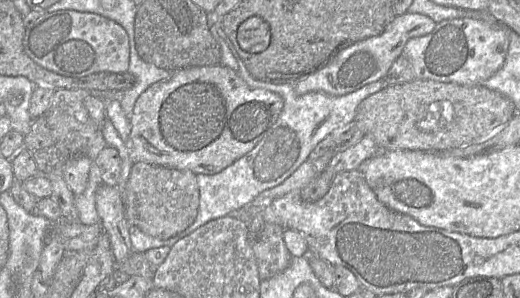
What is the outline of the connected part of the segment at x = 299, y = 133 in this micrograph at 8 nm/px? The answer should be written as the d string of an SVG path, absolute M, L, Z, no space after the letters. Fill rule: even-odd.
M236 57L236 59L238 63L236 72L249 87L267 89L283 98L284 106L276 123L254 148L230 166L216 174L196 175L200 202L196 220L187 229L169 239L158 239L145 234L137 227L130 226L129 234L135 252L144 254L150 249L161 246L168 246L171 249L179 239L189 235L207 222L235 214L238 210L250 205L261 192L273 188L287 179L308 158L320 141L334 130L355 119L357 108L364 99L386 86L385 79L380 79L341 96L331 96L322 92L299 95L294 90L293 83L269 83L252 80L243 67L240 57Z

